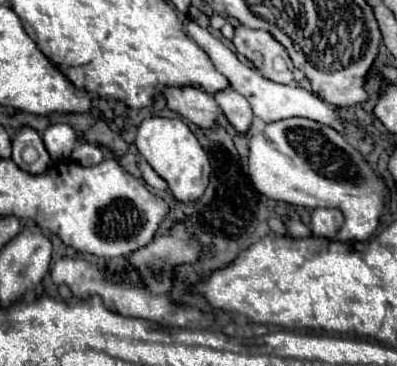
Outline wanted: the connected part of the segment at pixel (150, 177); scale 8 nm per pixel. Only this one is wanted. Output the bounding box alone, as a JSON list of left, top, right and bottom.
[139,158,167,190]

